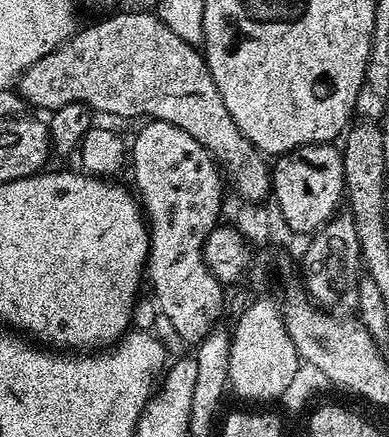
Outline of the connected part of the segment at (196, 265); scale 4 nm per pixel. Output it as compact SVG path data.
M149 120L141 128L141 133L131 142L131 160L133 156L133 184L136 195L139 197L139 203L143 209L143 215L147 221L149 229L149 259L147 261L147 280L153 283L153 292L157 295L157 304L161 307L163 315L169 319L169 324L182 336L185 340L193 340L192 342L200 342L212 328L218 327L221 311L225 308L225 292L221 281L211 274L211 270L205 265L205 243L207 242L207 234L211 234L211 230L217 227L221 216L221 184L223 185L223 176L217 167L216 160L207 149L198 140L191 138L191 134L187 134L187 130L183 130L174 124L168 124L162 120Z

